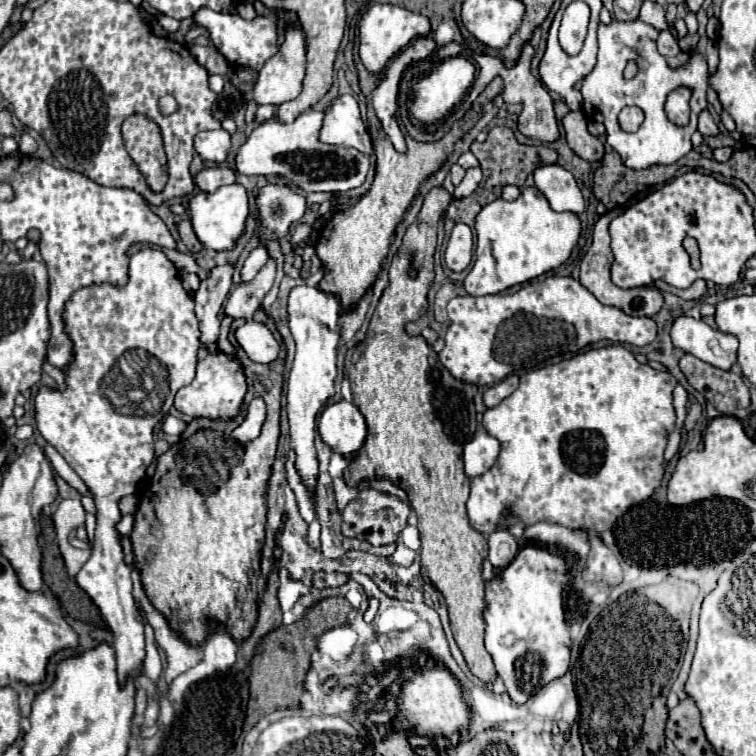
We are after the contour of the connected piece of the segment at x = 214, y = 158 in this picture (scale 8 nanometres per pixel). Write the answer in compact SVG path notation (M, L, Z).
M224 129L202 131L194 137L194 149L204 161L222 163L230 151L230 133Z

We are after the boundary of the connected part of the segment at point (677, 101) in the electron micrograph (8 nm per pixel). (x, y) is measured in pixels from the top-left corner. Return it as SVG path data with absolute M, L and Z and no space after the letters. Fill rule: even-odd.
M676 89L668 95L666 101L666 113L670 117L672 123L676 125L686 125L688 123L688 99L690 99L690 91L688 89Z

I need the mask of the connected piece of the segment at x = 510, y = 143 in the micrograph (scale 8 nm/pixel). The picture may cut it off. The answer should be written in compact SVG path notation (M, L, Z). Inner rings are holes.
M498 125L494 129L490 129L488 137L484 143L472 143L470 151L476 155L476 159L480 161L480 167L484 171L484 177L478 185L478 189L470 195L470 197L464 197L464 199L454 199L450 203L450 207L446 209L446 217L444 217L444 232L445 240L442 247L446 247L447 239L449 239L450 233L452 233L452 227L454 223L464 223L464 225L470 225L474 235L473 256L475 257L476 248L476 231L474 229L474 217L478 215L478 211L488 205L490 201L498 199L500 197L500 191L504 185L516 185L516 187L522 187L526 177L536 169L538 163L556 163L558 159L558 151L548 147L548 145L520 145L512 133L510 127L506 125Z

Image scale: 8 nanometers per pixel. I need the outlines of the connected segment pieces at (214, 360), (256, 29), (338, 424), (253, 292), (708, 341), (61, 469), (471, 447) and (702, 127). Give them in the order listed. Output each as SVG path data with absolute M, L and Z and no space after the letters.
M212 351L198 361L194 381L176 393L174 407L190 417L232 419L240 411L244 393L246 393L246 379L244 379L238 359L232 355L226 355L222 351Z
M198 9L198 13L194 13L194 23L204 27L214 43L214 47L218 51L224 53L224 57L232 63L232 65L248 65L252 69L260 69L266 59L270 59L276 51L276 35L278 35L278 27L276 21L272 17L254 17L252 21L246 21L238 15L230 15L230 13L216 13L212 9Z
M342 399L324 407L318 421L318 433L332 451L350 459L364 443L366 421L354 403Z
M268 259L268 263L260 269L260 273L254 277L254 281L240 283L228 295L226 305L224 305L226 315L230 315L232 319L238 319L238 317L252 319L252 315L260 307L264 295L270 291L272 283L274 283L274 275L276 275L276 263L274 263L274 259Z
M678 317L670 331L672 343L698 357L704 363L710 363L722 371L730 371L738 357L738 339L730 333L722 333L702 319Z
M46 445L46 449L44 449L44 453L46 453L46 457L50 459L50 463L52 463L52 467L54 467L54 471L70 485L70 487L74 487L80 495L84 495L84 497L90 497L90 489L86 489L86 483L74 473L74 469L70 469L70 465L66 463L66 459L52 447L52 445Z
M484 427L476 431L472 441L464 447L464 467L468 477L478 477L486 473L500 453L500 441L486 433Z
M704 109L700 115L698 115L698 131L702 135L716 135L718 133L718 125L714 123L712 115L708 113L708 109Z

